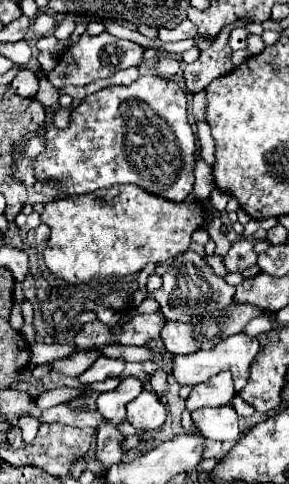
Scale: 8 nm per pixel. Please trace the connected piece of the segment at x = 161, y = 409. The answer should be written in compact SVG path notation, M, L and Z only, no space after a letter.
M141 391L127 405L127 421L137 429L159 429L165 421L165 405L159 401L155 393Z

